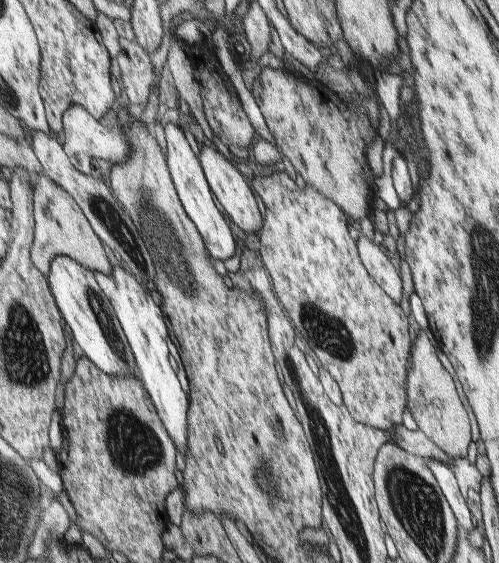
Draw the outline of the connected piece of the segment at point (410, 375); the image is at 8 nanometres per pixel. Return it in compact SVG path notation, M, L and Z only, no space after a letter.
M418 330L411 342L411 368L407 370L407 410L411 413L417 428L445 456L466 458L471 442L469 418L455 390L451 376L445 371L437 358L436 345L430 335Z

